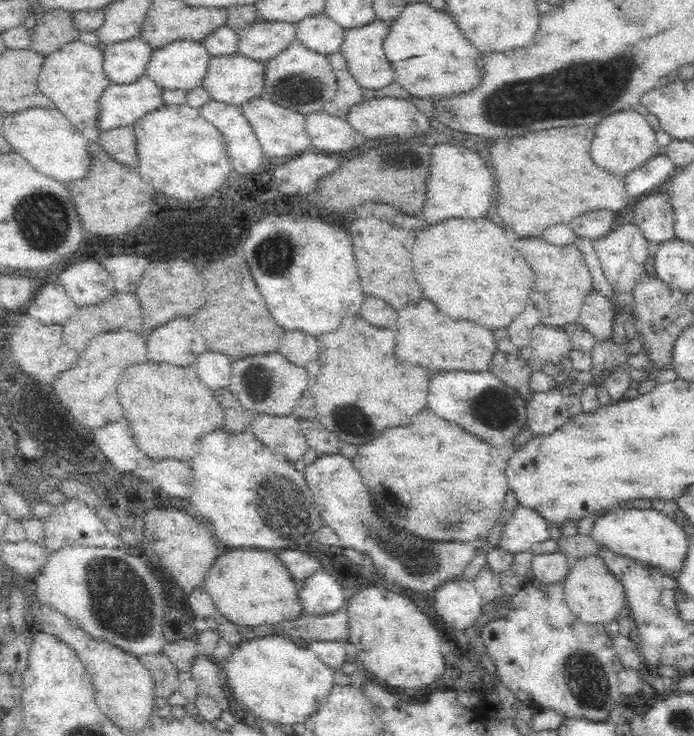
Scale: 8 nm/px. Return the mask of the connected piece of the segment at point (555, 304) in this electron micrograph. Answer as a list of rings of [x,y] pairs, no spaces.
[[[520,238],[512,242],[512,246],[528,260],[528,264],[534,268],[536,274],[536,292],[540,292],[546,300],[536,302],[540,314],[542,314],[542,324],[562,328],[564,324],[575,322],[578,318],[584,298],[594,291],[592,284],[592,274],[582,260],[582,252],[574,246],[552,246],[542,238]]]

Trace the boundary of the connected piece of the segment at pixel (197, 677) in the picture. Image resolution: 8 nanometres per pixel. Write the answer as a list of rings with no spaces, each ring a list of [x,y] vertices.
[[[198,655],[188,672],[199,685],[199,694],[211,696],[223,711],[229,710],[230,700],[224,690],[225,673],[211,655]]]

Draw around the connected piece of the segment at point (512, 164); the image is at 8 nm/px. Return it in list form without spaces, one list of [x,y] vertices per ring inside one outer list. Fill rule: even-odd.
[[[568,126],[568,128],[548,128],[548,130],[538,130],[538,132],[528,132],[524,136],[504,136],[496,140],[490,148],[492,162],[494,162],[494,172],[498,180],[498,214],[506,224],[510,224],[518,236],[538,236],[546,226],[558,224],[558,222],[572,222],[572,218],[590,212],[590,210],[606,210],[615,214],[624,212],[622,208],[630,208],[632,198],[627,191],[627,181],[618,178],[605,168],[600,168],[599,164],[594,164],[590,158],[590,146],[594,140],[594,126]]]

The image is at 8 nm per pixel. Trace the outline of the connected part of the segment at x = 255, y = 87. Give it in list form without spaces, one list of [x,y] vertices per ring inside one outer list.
[[[240,53],[213,56],[204,86],[211,97],[238,107],[266,92],[266,62]]]

